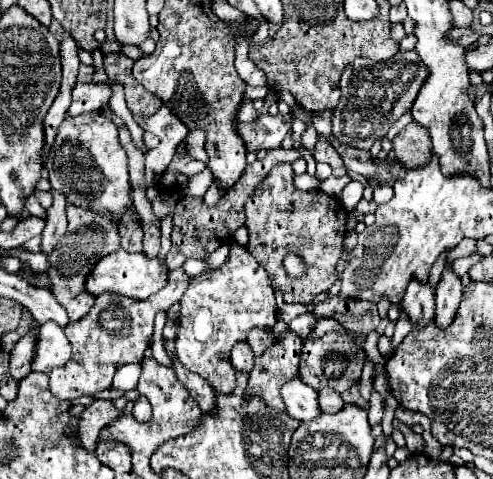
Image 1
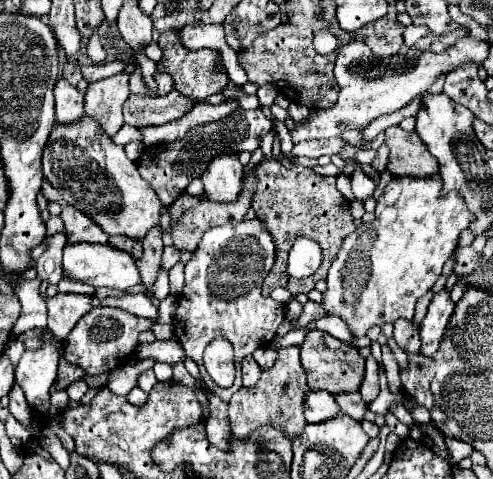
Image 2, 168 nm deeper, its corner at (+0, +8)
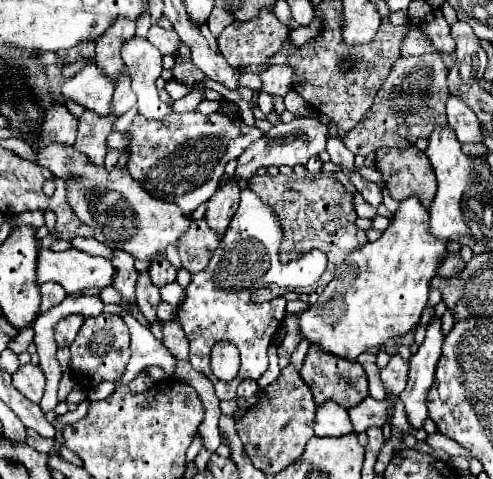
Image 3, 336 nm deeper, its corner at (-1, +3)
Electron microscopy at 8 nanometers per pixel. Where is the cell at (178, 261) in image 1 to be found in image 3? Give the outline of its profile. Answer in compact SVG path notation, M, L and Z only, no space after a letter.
M160 257L150 267L150 279L156 287L172 283L176 279L176 267L166 257Z

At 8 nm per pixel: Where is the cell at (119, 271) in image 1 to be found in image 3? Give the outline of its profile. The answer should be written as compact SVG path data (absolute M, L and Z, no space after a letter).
M40 249L38 253L38 285L54 281L74 293L78 289L104 289L114 283L118 269L106 257L94 257L84 251L66 249L62 253Z

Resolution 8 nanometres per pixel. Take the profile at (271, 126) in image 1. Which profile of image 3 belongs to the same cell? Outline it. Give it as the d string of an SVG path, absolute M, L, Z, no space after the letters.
M172 113L160 121L150 121L138 115L128 129L132 135L130 175L158 199L176 203L186 215L190 215L200 203L206 203L220 185L224 167L228 161L238 159L250 143L264 133L258 127L246 125L242 119L232 119L220 113L204 115L196 113Z

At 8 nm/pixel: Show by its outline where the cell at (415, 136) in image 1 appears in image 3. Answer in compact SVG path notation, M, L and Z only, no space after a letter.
M380 147L376 151L376 167L382 171L388 191L396 201L416 193L426 207L432 203L438 185L426 153L418 147Z

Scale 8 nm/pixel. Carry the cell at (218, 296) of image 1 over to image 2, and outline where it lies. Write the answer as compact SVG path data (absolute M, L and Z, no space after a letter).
M255 218L241 220L239 224L227 224L223 230L209 230L201 238L191 260L185 264L185 286L177 302L173 324L175 336L183 344L187 356L199 366L207 386L225 402L229 402L229 398L241 388L241 376L237 374L231 388L217 386L203 366L203 350L213 338L223 336L233 344L237 364L241 364L245 356L253 354L259 346L265 346L275 338L275 332L285 318L285 306L261 294L261 284L267 272L273 268L273 260L273 236L267 232L267 226Z

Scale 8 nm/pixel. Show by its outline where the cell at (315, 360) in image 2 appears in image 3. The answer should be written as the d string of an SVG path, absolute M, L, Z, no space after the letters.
M310 345L308 355L304 359L304 365L300 369L300 375L304 383L312 389L314 401L324 403L324 401L334 401L342 405L344 409L350 409L358 405L366 395L368 395L368 381L364 367L358 361L348 361L344 357L334 357L332 353L324 353L320 347Z

